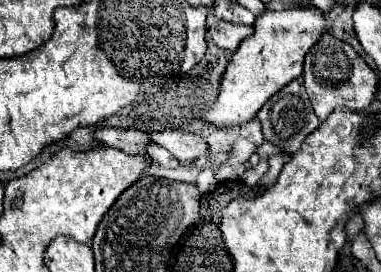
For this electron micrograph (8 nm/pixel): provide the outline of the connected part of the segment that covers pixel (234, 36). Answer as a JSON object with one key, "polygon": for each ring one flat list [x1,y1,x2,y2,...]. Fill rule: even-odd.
{"polygon":[[219,22,213,28,209,28,209,36,211,40,229,52,235,52,235,48,241,44,241,40,245,40,247,36,251,36,253,26,245,26,245,24,231,24,231,22]]}

